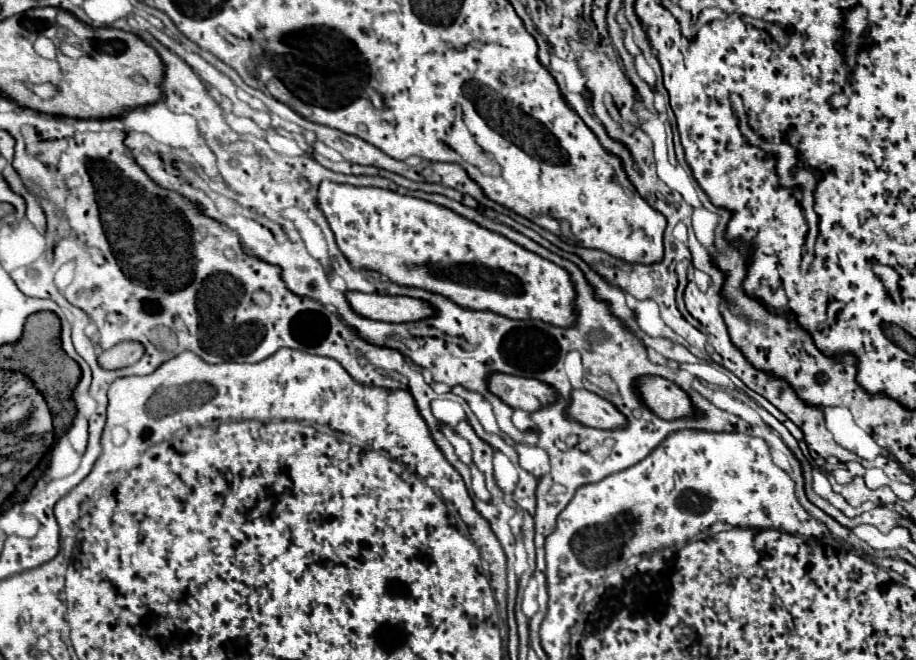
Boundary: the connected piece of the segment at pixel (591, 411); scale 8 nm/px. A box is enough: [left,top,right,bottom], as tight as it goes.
[568,389,628,429]

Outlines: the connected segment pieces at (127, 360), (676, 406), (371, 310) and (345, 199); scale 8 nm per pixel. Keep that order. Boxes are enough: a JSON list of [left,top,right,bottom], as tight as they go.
[[98,341,144,369],[640,377,696,419],[348,291,434,323],[318,181,576,329]]

